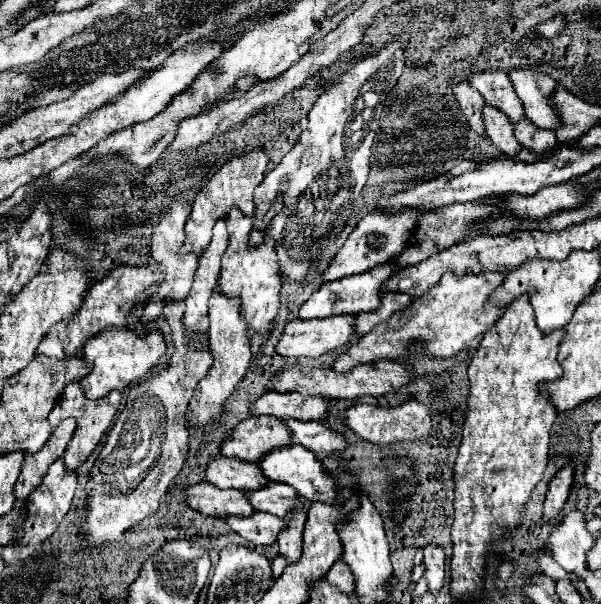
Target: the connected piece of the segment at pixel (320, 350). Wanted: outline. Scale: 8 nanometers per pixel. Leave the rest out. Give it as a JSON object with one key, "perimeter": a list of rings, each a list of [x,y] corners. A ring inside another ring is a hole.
{"perimeter":[[[353,315],[327,317],[323,321],[295,319],[285,325],[275,351],[281,357],[321,357],[351,339],[355,339]]]}

